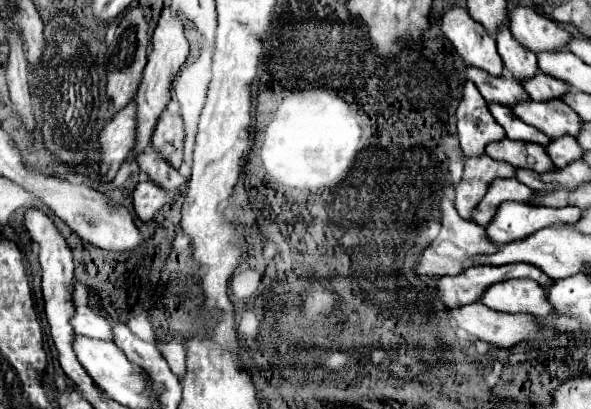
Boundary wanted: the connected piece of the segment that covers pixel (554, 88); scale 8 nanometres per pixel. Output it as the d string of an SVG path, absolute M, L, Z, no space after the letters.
M540 71L534 77L528 77L528 79L520 81L520 85L524 87L524 91L528 91L530 99L534 99L534 101L556 99L568 89L568 85L564 81L558 81L558 79L554 79L550 75L544 75Z

